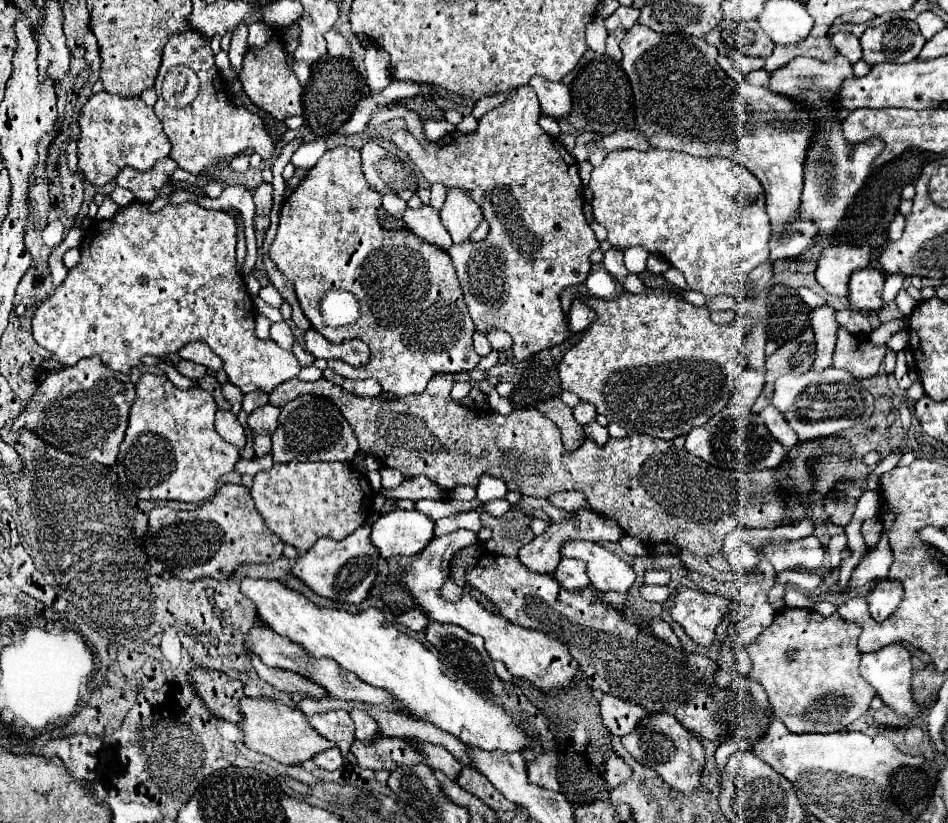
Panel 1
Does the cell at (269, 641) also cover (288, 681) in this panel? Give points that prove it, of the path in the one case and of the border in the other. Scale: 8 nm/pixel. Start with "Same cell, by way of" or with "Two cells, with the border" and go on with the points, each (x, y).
Two cells, with the border (249, 652), (256, 653), (256, 656), (260, 657), (260, 660), (266, 666), (295, 672), (297, 675), (311, 680), (317, 687), (324, 688), (327, 692)

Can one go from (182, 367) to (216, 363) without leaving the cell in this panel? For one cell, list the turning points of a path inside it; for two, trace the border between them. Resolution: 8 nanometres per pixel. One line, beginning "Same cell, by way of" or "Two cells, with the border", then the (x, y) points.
Two cells, with the border (182, 359), (197, 362), (198, 364), (205, 366), (208, 372)

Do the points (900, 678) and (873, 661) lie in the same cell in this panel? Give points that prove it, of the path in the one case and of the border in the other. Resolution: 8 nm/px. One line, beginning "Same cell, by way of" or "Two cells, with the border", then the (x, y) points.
Same cell, by way of (888, 676)

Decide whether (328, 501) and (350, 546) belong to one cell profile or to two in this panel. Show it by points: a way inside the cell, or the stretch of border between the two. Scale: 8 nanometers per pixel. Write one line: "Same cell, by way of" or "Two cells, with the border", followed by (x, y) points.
Two cells, with the border (300, 556), (304, 555), (310, 548), (313, 548), (320, 538), (343, 540), (346, 536), (360, 528), (360, 526), (365, 526), (368, 523)

